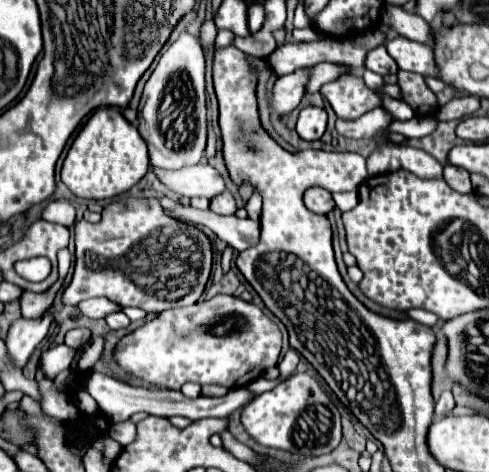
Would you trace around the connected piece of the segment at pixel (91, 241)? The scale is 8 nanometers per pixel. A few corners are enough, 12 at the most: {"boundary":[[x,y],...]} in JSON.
{"boundary":[[156,198],[80,220],[64,304],[198,302],[210,238]]}

